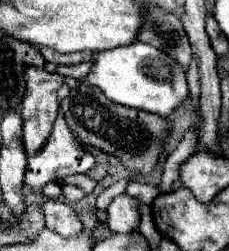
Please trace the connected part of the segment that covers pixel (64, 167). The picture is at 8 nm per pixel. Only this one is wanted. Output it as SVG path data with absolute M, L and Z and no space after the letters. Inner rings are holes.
M58 115L54 121L52 135L44 143L44 147L38 153L28 155L28 167L24 173L24 187L34 193L40 193L48 181L62 181L68 175L88 173L94 167L94 163L96 163L94 155L88 153L84 149L84 145L80 141L76 141L76 137L72 137L72 133L68 133L68 125L64 125L64 117Z

